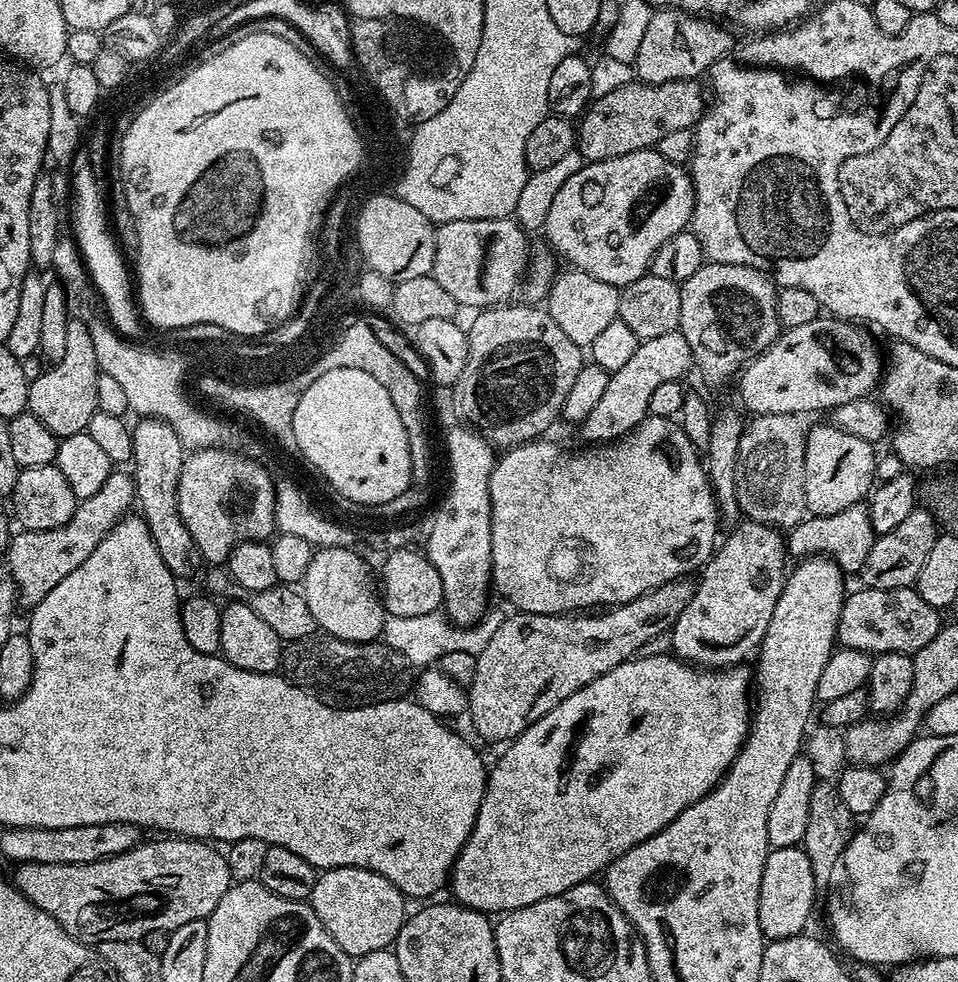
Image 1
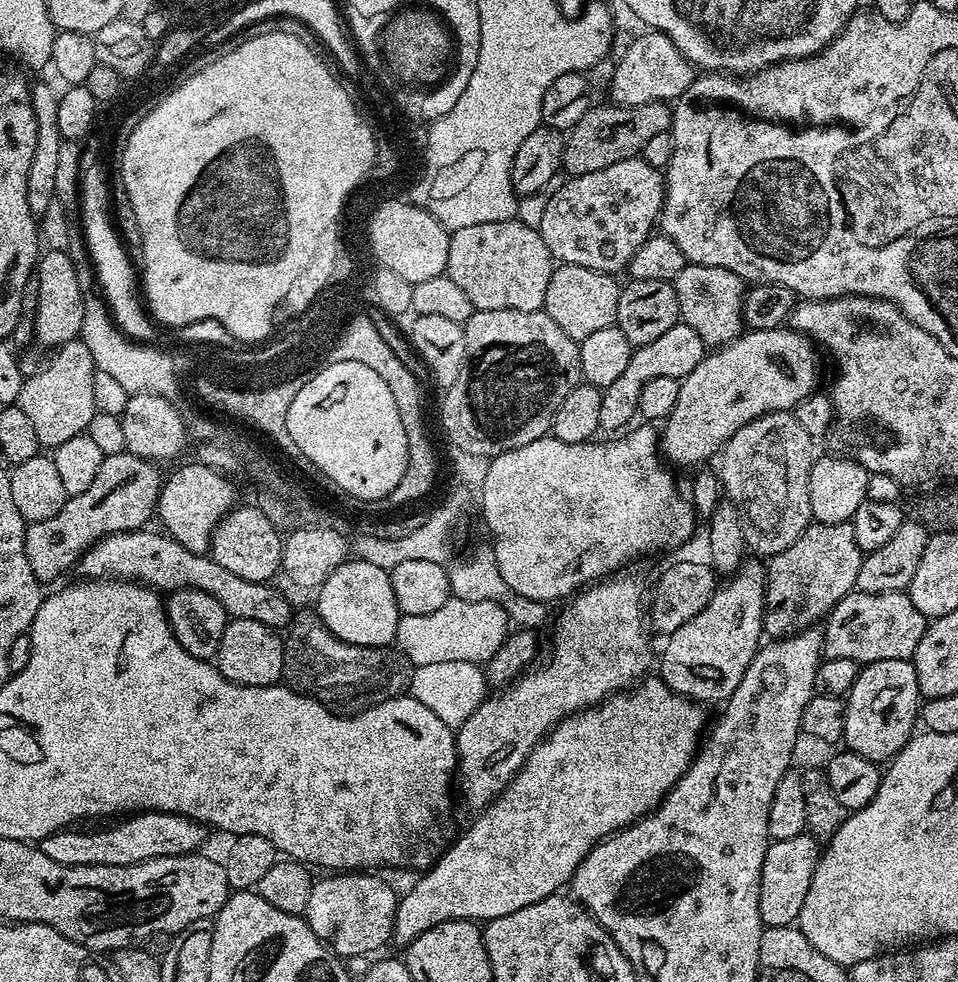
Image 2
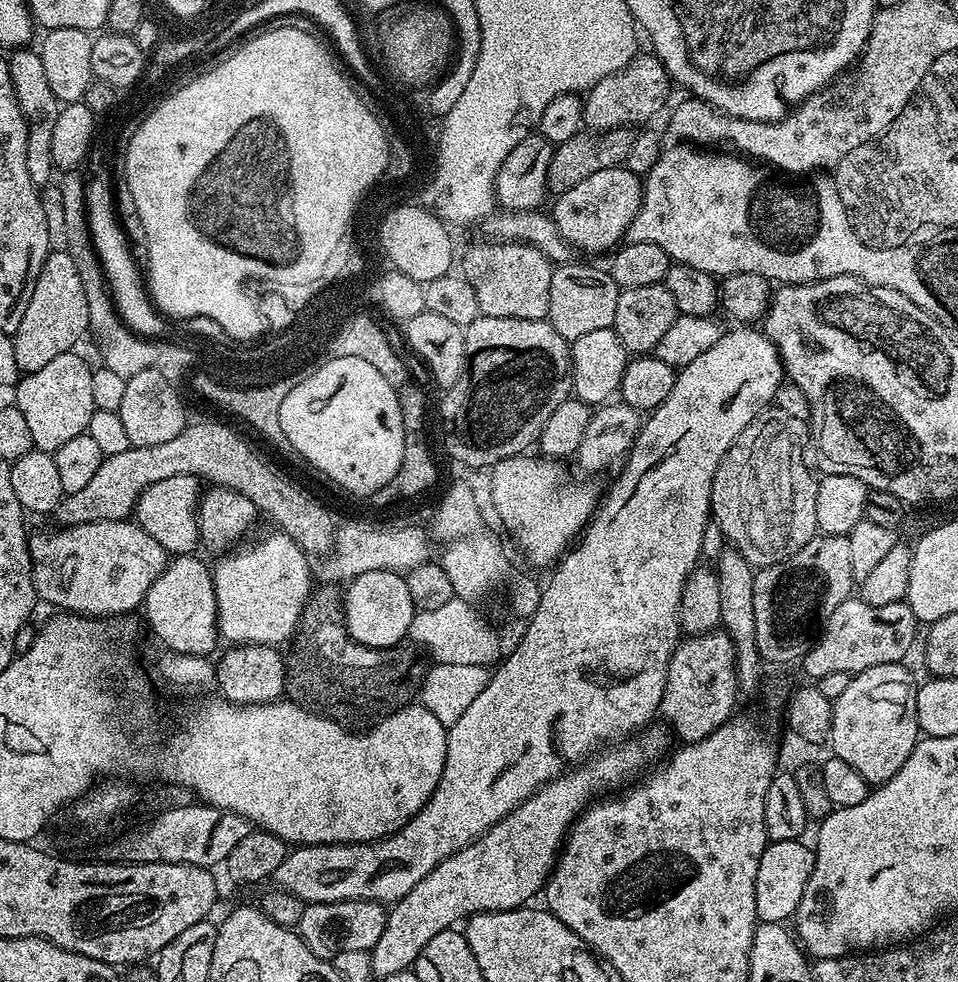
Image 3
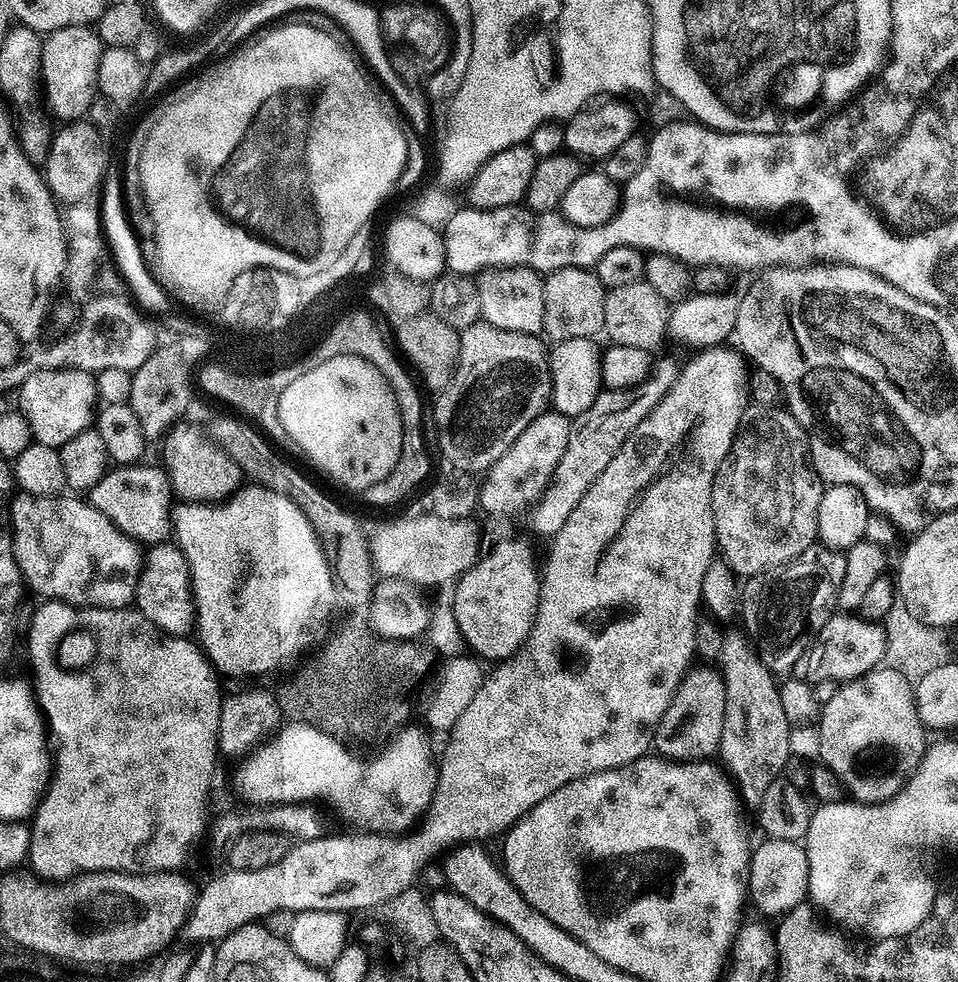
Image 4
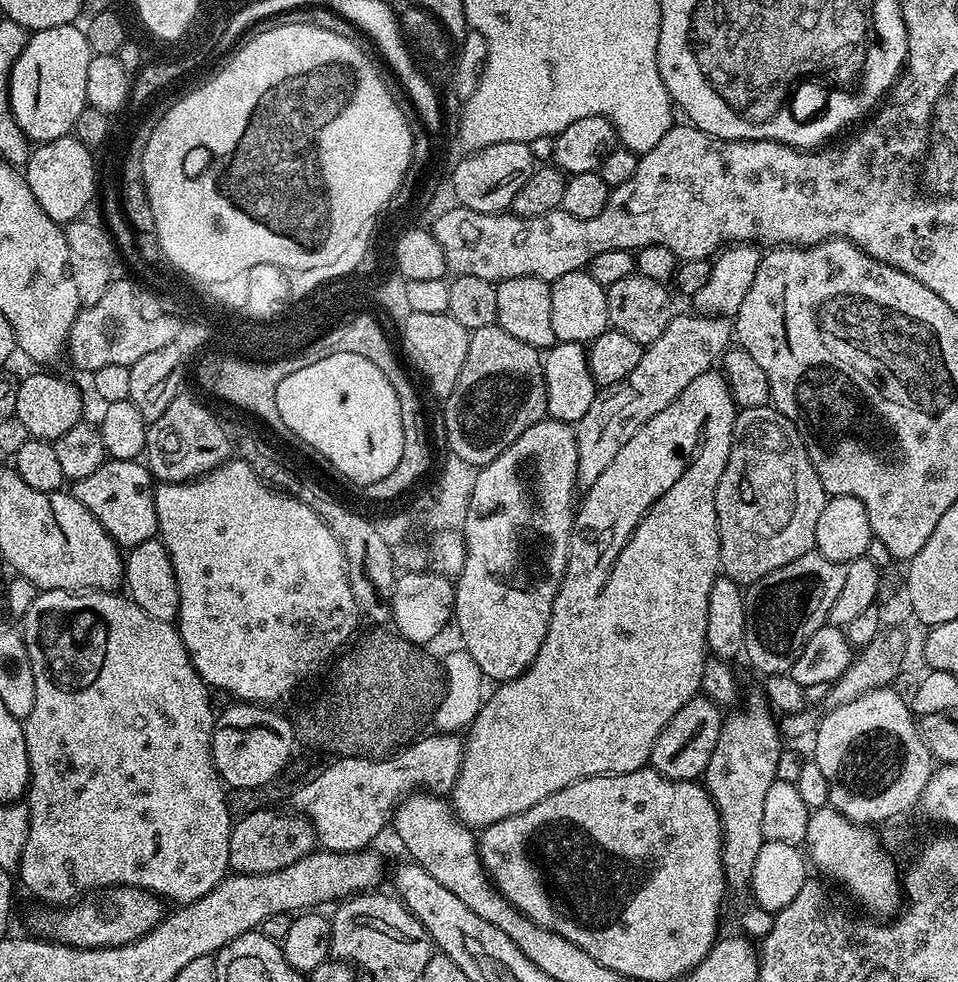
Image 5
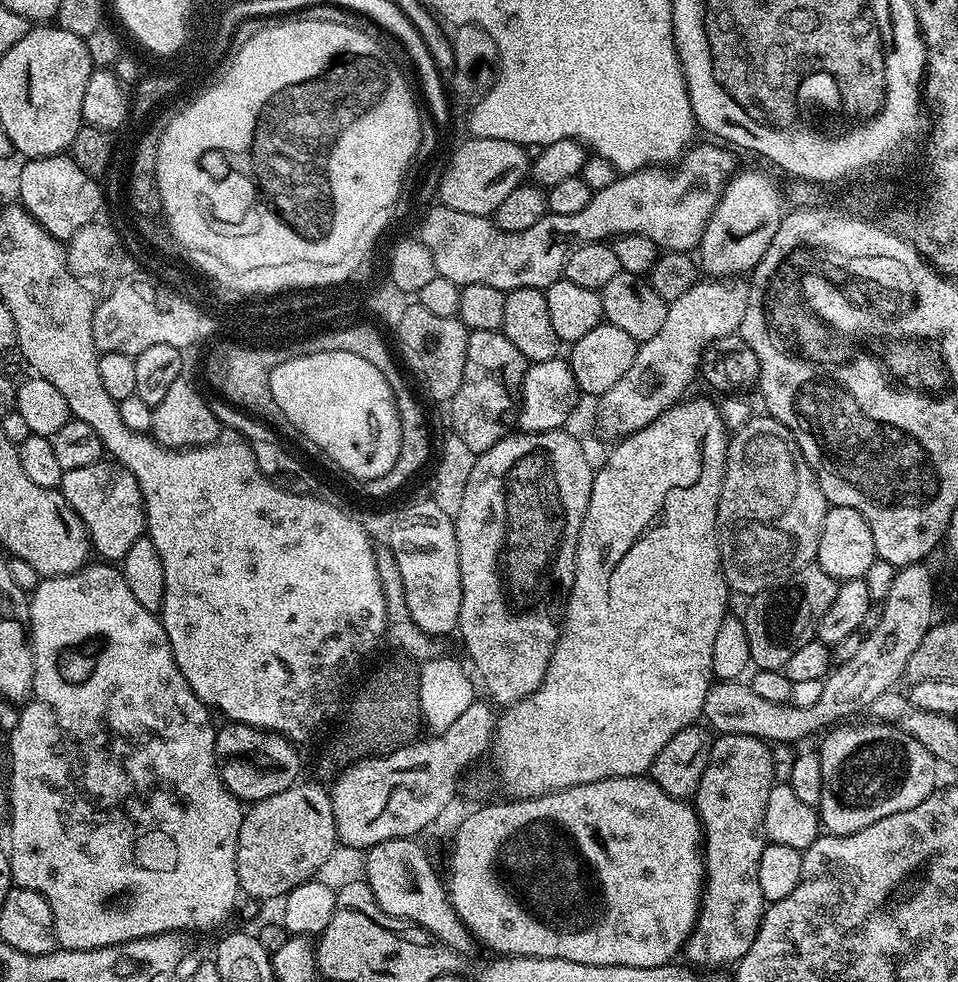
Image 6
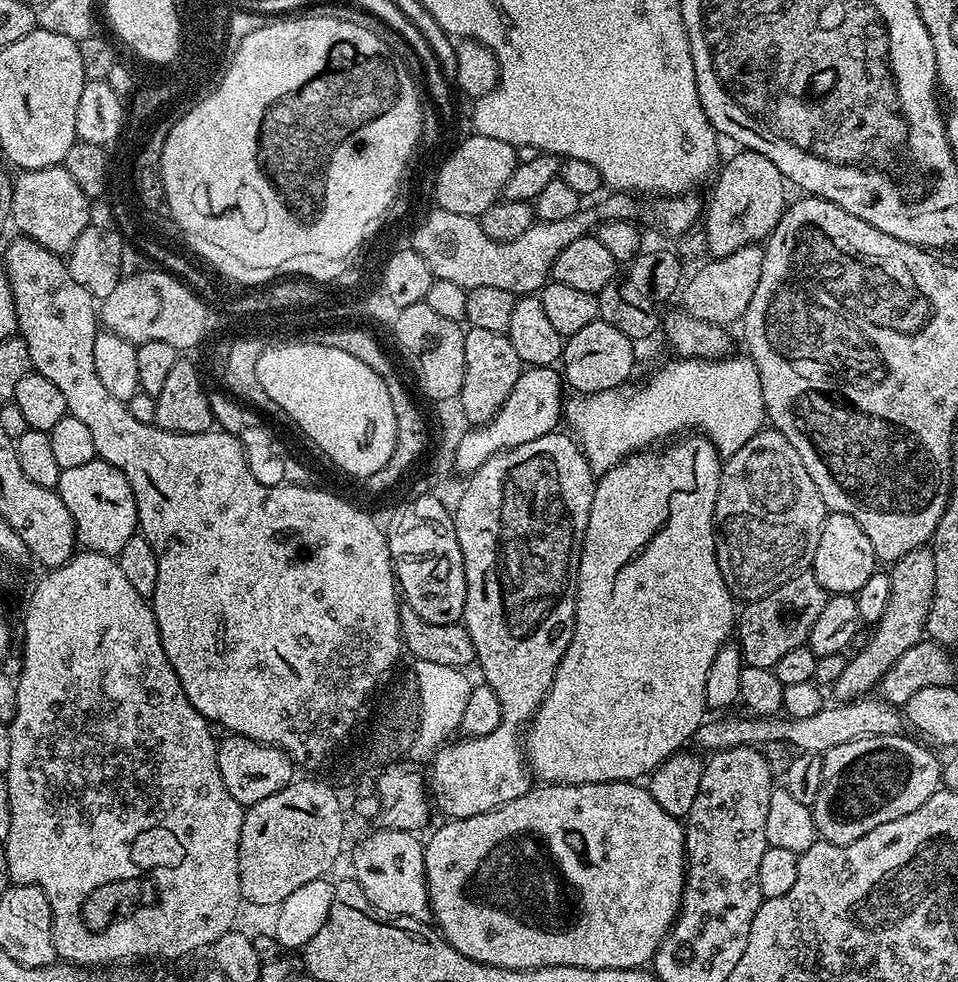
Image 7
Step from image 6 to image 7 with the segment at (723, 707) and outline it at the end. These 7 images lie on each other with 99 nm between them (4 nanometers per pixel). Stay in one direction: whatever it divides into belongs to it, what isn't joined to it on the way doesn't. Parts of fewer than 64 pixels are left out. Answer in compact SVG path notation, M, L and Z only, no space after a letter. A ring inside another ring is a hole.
M929 547L916 548L896 560L889 569L890 596L884 614L873 627L870 640L856 655L852 654L841 677L832 685L837 701L847 703L872 691L896 660L925 637L926 617L932 608L935 581L934 556Z

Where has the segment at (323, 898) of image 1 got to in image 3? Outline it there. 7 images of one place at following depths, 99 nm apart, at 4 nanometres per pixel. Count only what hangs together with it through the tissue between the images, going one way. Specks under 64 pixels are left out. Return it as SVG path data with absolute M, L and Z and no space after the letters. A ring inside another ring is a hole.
M339 900L305 904L298 931L306 946L310 946L310 950L318 954L318 958L332 962L337 959L335 956L339 952L371 953L378 938L382 938L382 930L386 930L387 921L388 912L383 904L373 900Z

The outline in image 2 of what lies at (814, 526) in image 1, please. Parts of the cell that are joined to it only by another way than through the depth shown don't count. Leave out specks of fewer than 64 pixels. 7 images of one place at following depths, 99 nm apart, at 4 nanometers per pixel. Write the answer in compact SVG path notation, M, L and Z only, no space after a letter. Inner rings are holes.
M811 523L786 550L771 557L766 564L764 585L764 636L794 636L823 621L832 608L856 587L858 570L865 553L854 538L854 526Z

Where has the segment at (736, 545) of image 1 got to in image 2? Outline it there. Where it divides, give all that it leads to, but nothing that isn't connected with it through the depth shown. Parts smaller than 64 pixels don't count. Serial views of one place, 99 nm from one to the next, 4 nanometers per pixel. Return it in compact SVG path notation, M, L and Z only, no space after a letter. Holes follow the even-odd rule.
M756 558L745 559L744 563L725 580L728 581L725 584L723 581L717 587L709 602L694 615L694 618L690 618L685 625L679 626L666 636L663 641L665 642L664 653L660 656L659 679L663 680L666 686L670 686L672 692L687 696L689 700L703 702L705 705L712 704L715 700L727 701L728 697L734 694L754 654L760 651L764 636L765 565Z

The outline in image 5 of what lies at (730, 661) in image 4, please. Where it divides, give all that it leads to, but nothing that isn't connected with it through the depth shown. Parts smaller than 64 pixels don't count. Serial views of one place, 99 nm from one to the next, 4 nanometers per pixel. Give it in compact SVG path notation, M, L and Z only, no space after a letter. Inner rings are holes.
M759 695L756 696L750 697L745 708L738 709L729 720L727 717L721 723L718 742L702 777L702 783L712 796L712 803L720 815L720 833L724 836L724 883L729 889L747 889L752 883L754 862L765 841L762 834L762 809L766 790L770 790L777 779L778 758L782 751L781 728L777 717L773 709Z

